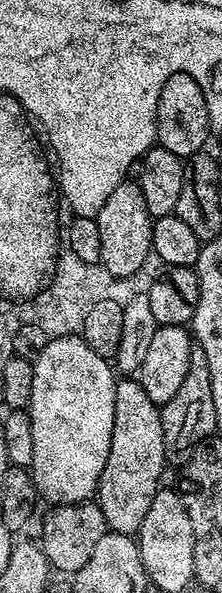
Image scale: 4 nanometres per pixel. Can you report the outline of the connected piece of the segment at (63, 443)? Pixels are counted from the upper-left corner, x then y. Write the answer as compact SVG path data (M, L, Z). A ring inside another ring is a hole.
M60 335L48 338L45 349L34 356L33 393L29 414L33 421L33 461L30 473L48 504L82 503L90 500L99 490L99 478L109 457L113 437L113 397L117 382L112 364L93 353L91 346L79 335Z

